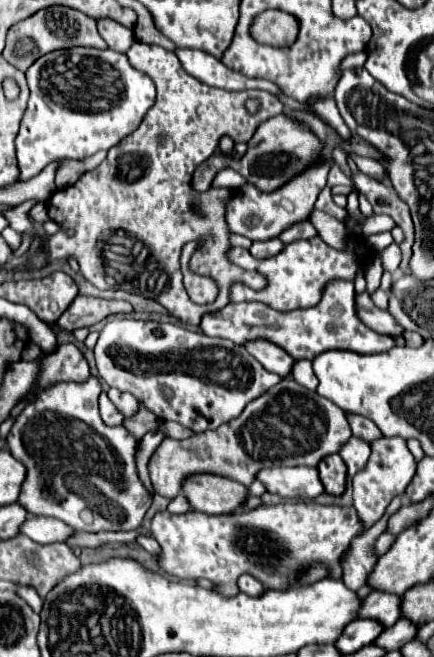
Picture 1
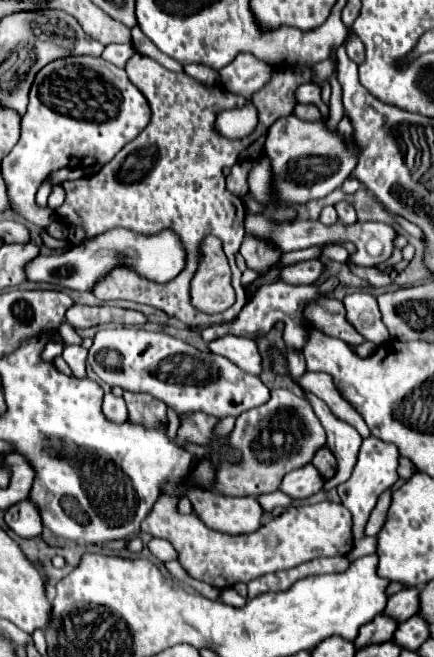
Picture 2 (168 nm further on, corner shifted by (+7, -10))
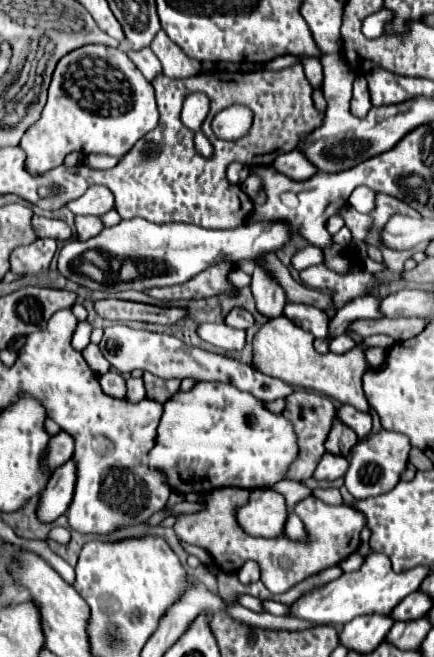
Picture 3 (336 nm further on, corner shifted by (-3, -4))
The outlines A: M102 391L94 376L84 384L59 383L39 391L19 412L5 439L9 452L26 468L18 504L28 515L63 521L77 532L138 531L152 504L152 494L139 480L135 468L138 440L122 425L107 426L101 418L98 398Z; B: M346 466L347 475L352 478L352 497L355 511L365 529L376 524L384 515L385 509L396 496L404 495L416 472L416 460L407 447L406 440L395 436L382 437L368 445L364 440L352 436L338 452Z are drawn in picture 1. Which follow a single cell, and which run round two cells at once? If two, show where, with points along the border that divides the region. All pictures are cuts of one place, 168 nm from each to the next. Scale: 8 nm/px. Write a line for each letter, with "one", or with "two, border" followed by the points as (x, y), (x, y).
A: one
B: two, border (370, 445), (370, 456), (366, 461), (366, 465), (352, 478)

